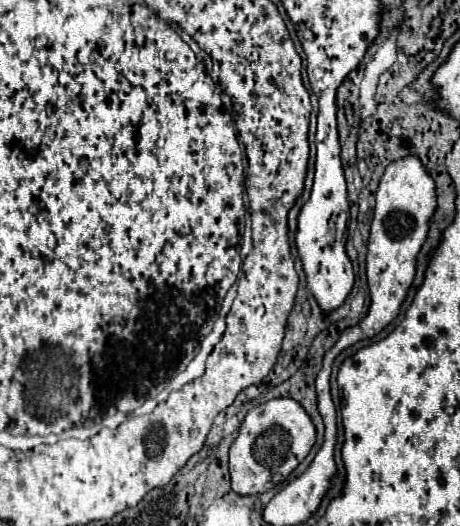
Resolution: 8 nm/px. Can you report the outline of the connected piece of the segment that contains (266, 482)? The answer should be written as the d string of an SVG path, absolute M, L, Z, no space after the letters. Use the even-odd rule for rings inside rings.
M274 398L254 406L230 446L232 490L240 496L262 494L280 484L310 452L316 442L316 430L306 410L292 398Z

